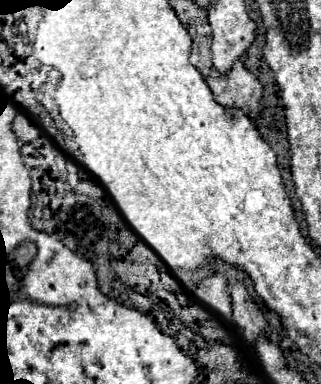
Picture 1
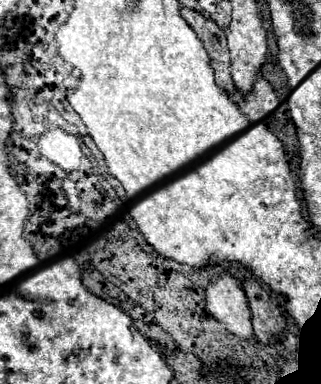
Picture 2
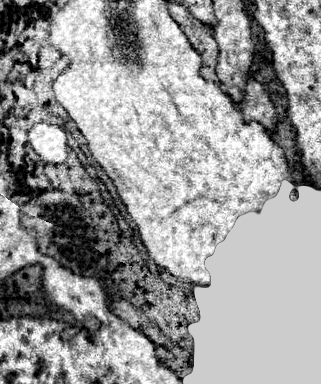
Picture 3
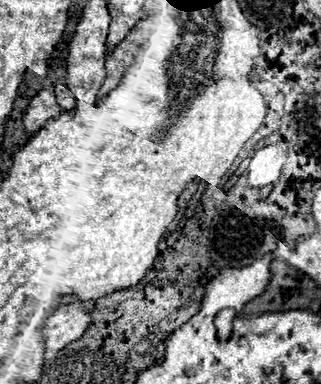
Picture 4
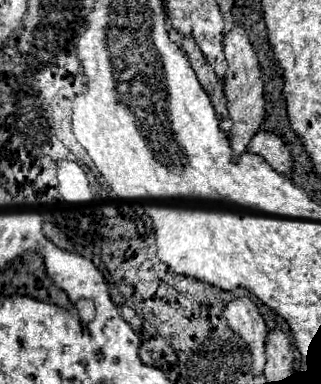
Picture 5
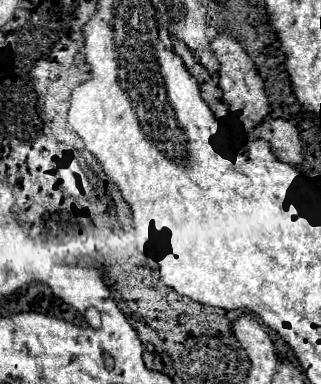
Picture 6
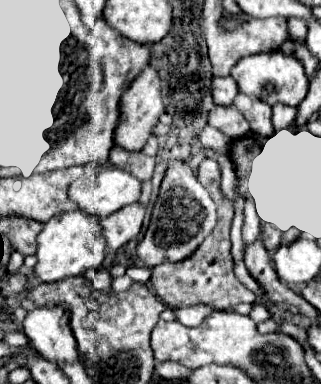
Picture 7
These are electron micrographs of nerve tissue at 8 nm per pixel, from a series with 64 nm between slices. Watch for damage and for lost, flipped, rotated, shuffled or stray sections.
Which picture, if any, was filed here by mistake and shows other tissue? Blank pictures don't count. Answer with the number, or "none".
7

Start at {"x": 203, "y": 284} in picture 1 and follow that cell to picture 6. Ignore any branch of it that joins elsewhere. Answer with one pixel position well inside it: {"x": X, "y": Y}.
{"x": 255, "y": 340}

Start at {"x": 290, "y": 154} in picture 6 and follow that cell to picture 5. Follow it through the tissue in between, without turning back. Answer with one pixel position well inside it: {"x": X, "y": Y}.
{"x": 265, "y": 144}

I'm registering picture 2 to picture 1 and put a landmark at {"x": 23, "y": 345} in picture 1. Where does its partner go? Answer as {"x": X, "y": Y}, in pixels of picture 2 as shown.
{"x": 6, "y": 337}

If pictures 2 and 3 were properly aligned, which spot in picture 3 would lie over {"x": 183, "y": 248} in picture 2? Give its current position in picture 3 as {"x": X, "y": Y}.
{"x": 183, "y": 252}

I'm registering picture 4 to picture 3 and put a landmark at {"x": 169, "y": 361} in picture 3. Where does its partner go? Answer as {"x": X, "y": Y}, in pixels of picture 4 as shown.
{"x": 149, "y": 355}

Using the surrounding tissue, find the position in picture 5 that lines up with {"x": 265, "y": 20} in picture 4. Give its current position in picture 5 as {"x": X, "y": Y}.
{"x": 63, "y": 22}

